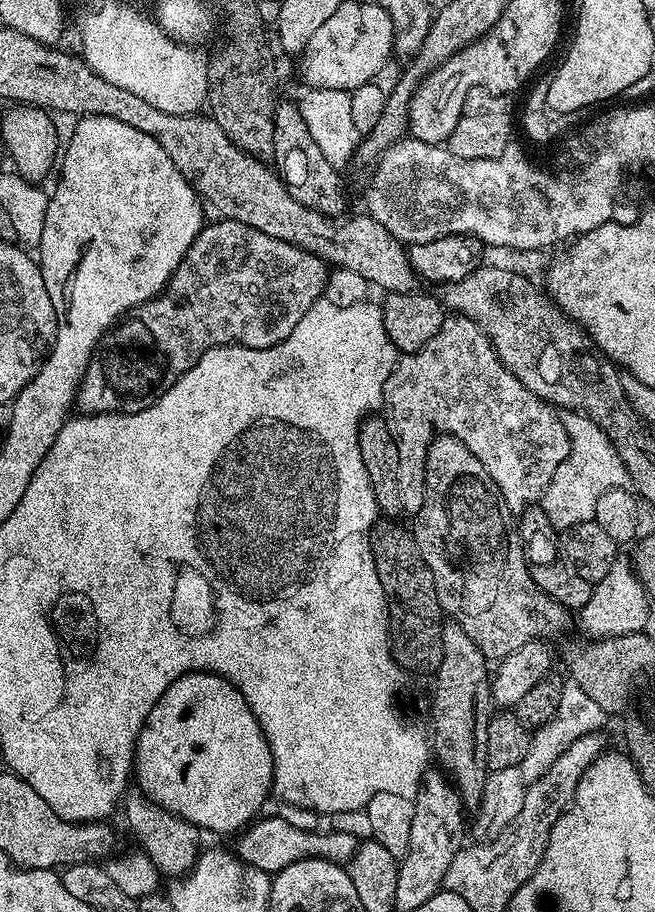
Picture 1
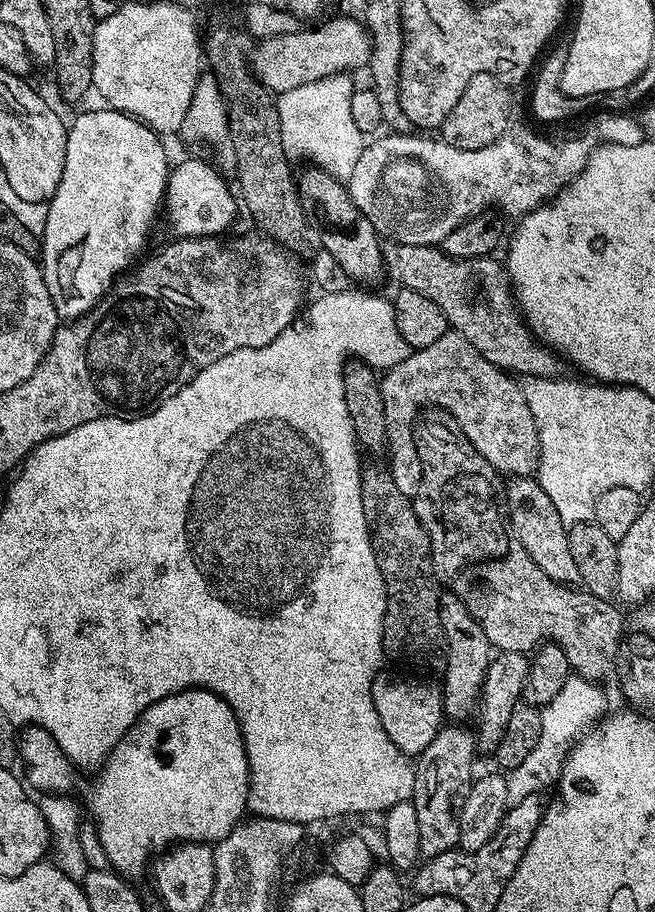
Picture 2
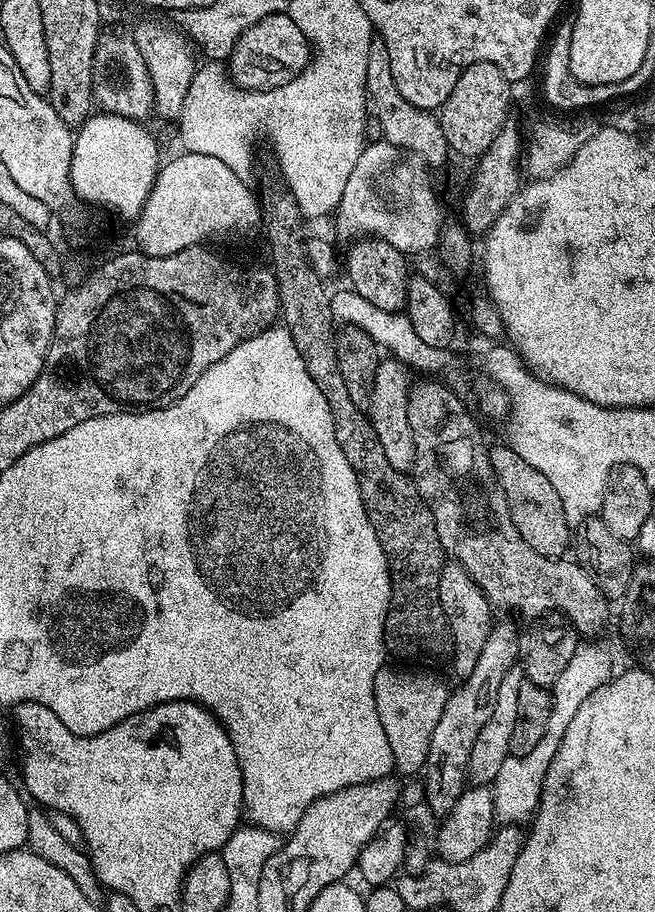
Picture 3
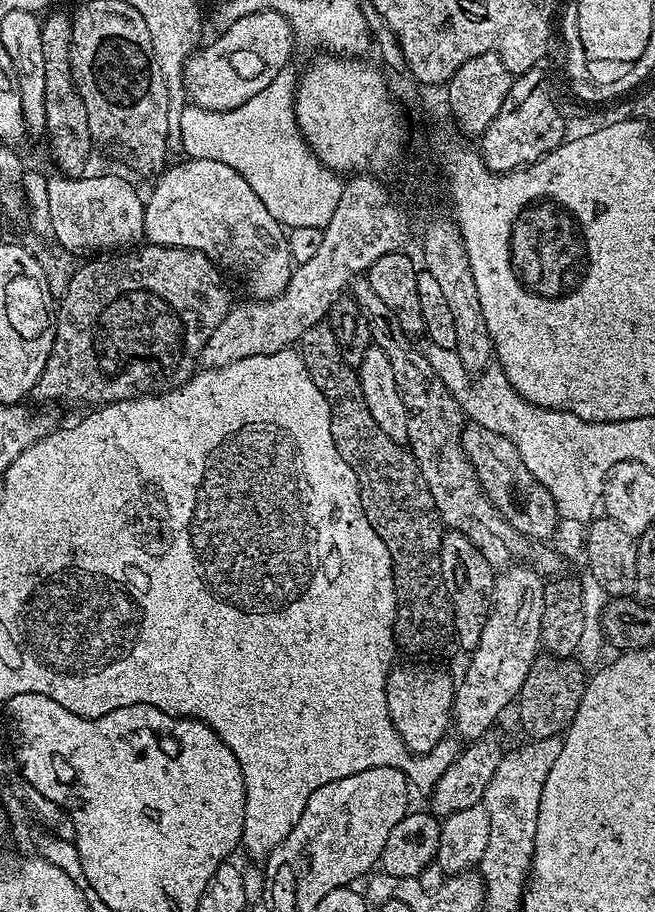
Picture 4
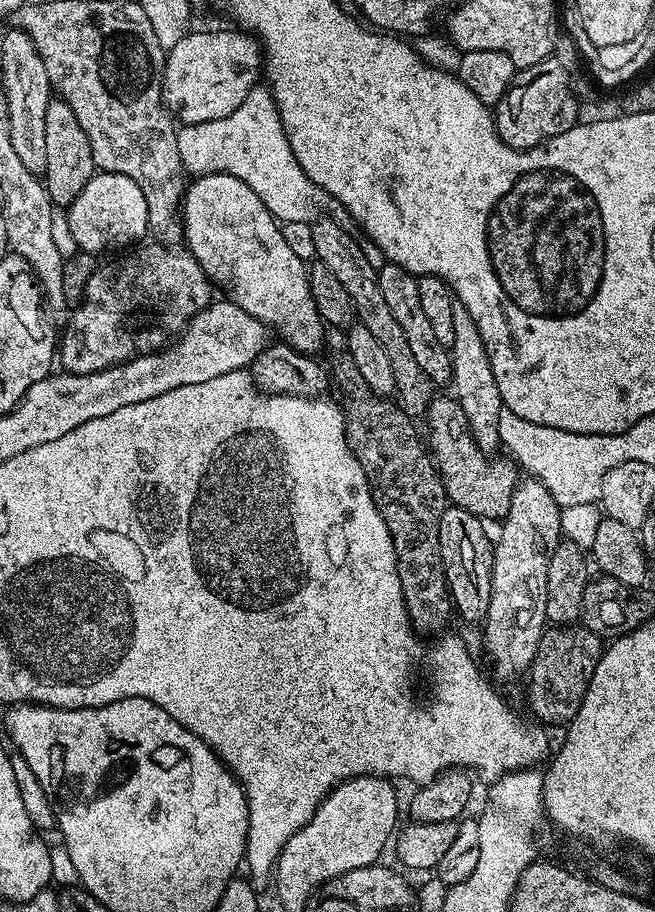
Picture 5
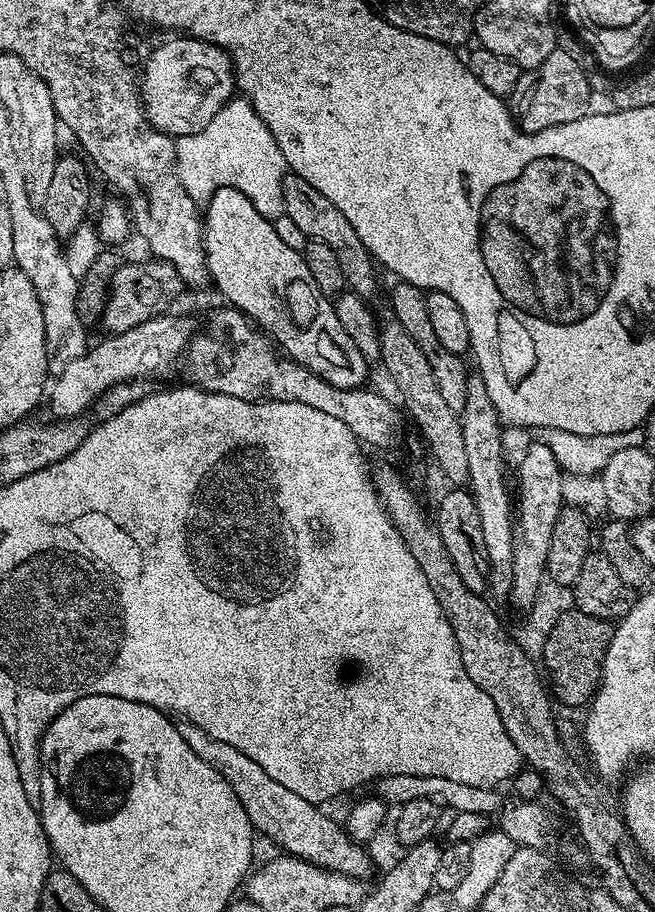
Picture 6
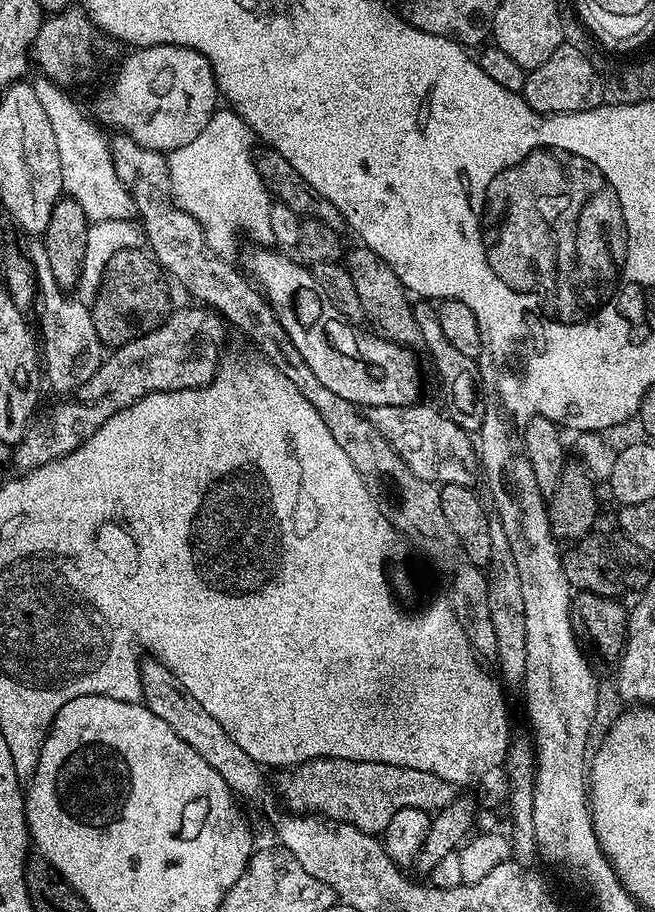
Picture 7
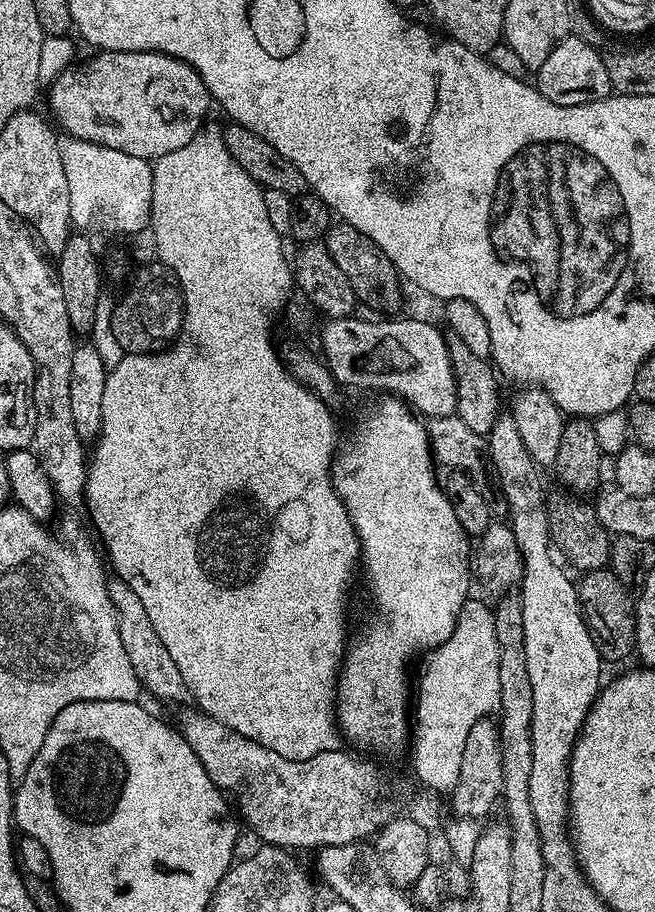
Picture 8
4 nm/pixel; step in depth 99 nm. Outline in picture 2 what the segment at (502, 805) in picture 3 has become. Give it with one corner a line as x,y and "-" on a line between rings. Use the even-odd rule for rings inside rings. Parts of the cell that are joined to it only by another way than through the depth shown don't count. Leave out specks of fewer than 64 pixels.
569,675
566,682
562,682
562,690
550,698
550,702
540,709
542,718
542,734
538,734
538,743
534,750
518,766
507,769
506,790
509,801
515,802
543,793
543,788
548,788
557,783
564,760
572,751
573,744
585,731
587,720
596,722
605,715
604,692
599,688
595,679
586,676

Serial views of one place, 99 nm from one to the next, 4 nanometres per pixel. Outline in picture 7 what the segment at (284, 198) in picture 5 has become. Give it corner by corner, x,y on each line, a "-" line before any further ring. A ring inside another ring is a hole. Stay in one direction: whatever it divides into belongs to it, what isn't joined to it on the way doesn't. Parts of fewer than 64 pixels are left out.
217,110
206,122
202,134
186,142
186,146
178,146
178,150
167,153
168,181
172,191
172,199
186,214
190,214
202,226
206,234
206,242
215,252
228,254
228,251
236,244
236,231
241,228
249,232
254,239
265,239
266,228
270,222
270,210
274,200
268,191
268,187
262,182
262,178
256,169
256,161
253,153
248,153
252,148
254,133
248,129
248,123
231,110

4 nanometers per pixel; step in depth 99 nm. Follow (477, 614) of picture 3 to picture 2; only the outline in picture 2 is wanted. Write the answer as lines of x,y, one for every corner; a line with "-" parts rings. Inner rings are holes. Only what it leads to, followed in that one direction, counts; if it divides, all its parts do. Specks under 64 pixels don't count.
445,591
440,597
440,617
442,630
448,643
448,661
442,673
443,715
452,722
464,722
468,715
475,713
480,699
480,690
484,687
484,675
488,662
494,655
482,626
470,614
460,597

